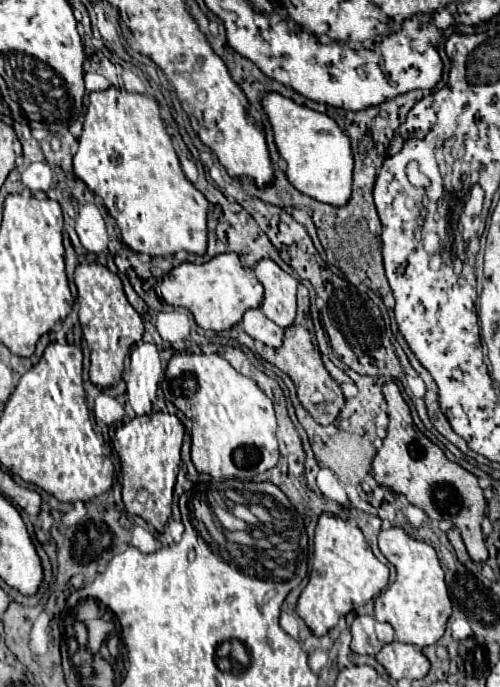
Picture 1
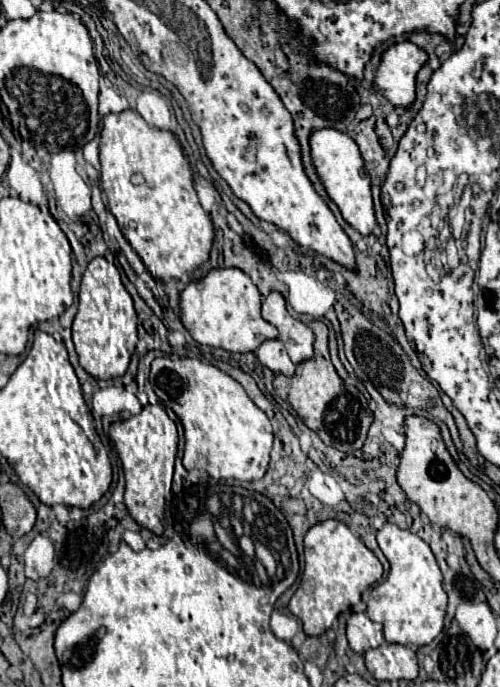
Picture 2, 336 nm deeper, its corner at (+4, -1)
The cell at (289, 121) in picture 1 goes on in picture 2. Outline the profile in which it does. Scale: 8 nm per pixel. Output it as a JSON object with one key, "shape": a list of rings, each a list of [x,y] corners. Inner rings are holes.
{"shape":[[[315,129],[315,133],[311,133],[309,137],[309,147],[317,177],[323,183],[327,195],[339,207],[343,219],[361,235],[369,235],[375,229],[371,179],[367,179],[367,173],[363,169],[365,165],[355,141],[347,133],[339,133],[337,129]]]}

